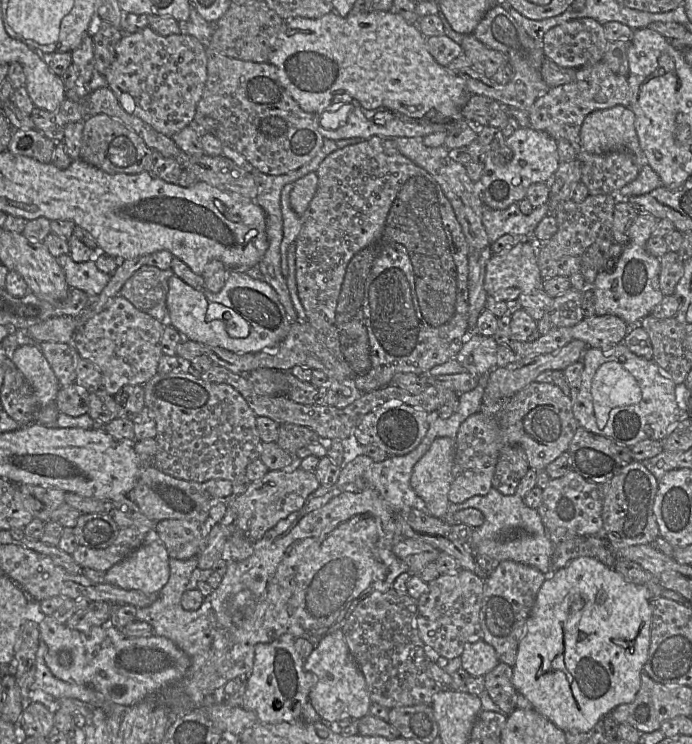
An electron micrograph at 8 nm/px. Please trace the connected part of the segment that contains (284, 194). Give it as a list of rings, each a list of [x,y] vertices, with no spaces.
[[[293,183],[286,184],[281,192],[281,211],[283,218],[283,239],[281,243],[281,268],[284,278],[288,275],[288,249],[294,243],[300,233],[301,217],[291,207],[290,193]]]

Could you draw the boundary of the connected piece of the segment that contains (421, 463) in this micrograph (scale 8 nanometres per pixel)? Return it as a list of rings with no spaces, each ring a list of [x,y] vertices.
[[[436,438],[426,454],[417,462],[411,476],[411,486],[432,516],[443,519],[449,508],[448,492],[452,483],[452,468],[456,439]]]

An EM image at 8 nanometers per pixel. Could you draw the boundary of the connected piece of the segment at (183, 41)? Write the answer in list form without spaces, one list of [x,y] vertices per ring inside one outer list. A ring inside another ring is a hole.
[[[146,27],[122,36],[104,77],[126,112],[172,137],[186,126],[194,125],[196,107],[207,80],[206,47],[192,36],[161,36]]]

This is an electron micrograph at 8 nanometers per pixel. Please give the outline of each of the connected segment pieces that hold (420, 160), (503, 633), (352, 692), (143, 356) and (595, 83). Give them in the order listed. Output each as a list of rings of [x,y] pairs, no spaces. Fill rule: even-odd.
[[[396,137],[394,141],[402,155],[426,170],[440,185],[462,228],[468,245],[468,325],[469,331],[475,331],[478,317],[485,309],[487,299],[484,287],[486,265],[493,255],[491,243],[482,223],[483,203],[480,200],[479,188],[468,177],[465,166],[449,157],[449,149],[446,146],[428,147],[423,143],[423,137]]]
[[[512,560],[497,562],[495,568],[484,579],[480,609],[482,639],[493,646],[500,662],[512,668],[516,662],[518,644],[526,620],[545,579],[546,576],[537,568]]]
[[[341,629],[325,636],[304,661],[309,681],[309,701],[325,722],[345,718],[361,719],[369,714],[372,704],[365,677],[352,657]]]
[[[123,296],[115,297],[100,313],[78,327],[72,344],[81,358],[95,364],[102,374],[102,386],[114,396],[126,385],[144,385],[157,374],[162,357],[164,324],[140,311]]]
[[[600,61],[578,68],[573,81],[552,87],[539,97],[528,112],[530,128],[546,132],[556,141],[580,142],[580,130],[588,114],[616,105],[629,107],[630,102],[631,91],[627,78],[614,73],[605,62]]]

